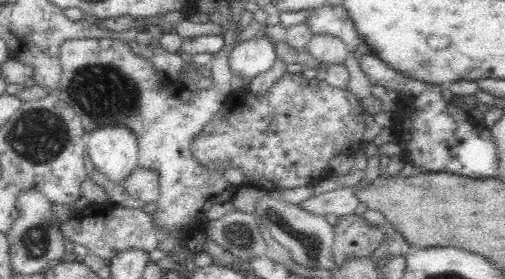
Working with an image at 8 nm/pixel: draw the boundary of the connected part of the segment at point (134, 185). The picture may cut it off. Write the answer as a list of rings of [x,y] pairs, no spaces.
[[[134,167],[125,178],[123,185],[130,197],[140,199],[145,204],[157,202],[159,199],[159,176],[152,169]]]

